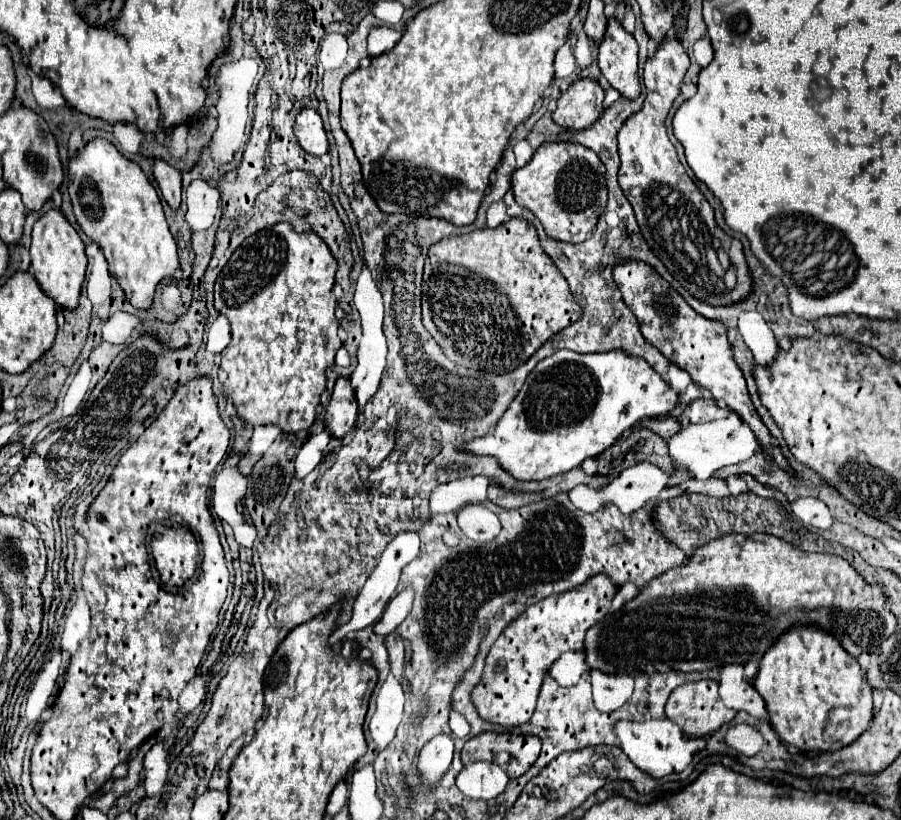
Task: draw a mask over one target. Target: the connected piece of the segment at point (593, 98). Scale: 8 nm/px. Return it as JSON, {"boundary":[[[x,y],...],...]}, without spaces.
{"boundary":[[[580,78],[558,98],[552,120],[564,130],[586,130],[604,112],[604,88],[590,78]]]}

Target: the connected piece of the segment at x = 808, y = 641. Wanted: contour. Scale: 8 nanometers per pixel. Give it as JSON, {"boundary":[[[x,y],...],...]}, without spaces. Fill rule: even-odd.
{"boundary":[[[816,624],[790,626],[784,634],[772,642],[770,650],[760,660],[758,674],[754,678],[754,688],[766,702],[766,710],[770,714],[770,724],[782,742],[792,744],[800,750],[812,752],[834,752],[842,746],[854,742],[862,732],[870,728],[872,722],[872,688],[866,680],[864,670],[852,654],[842,650],[836,636],[830,632],[822,632]]]}

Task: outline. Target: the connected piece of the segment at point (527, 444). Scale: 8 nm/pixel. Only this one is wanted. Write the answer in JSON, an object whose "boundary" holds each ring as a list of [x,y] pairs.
{"boundary":[[[558,350],[556,354],[544,358],[526,378],[516,400],[510,404],[506,414],[500,418],[492,434],[474,438],[462,446],[462,450],[494,456],[498,464],[518,480],[546,480],[556,474],[564,474],[580,466],[586,458],[598,456],[616,438],[632,428],[642,418],[656,418],[672,412],[678,402],[678,392],[674,392],[642,358],[624,354],[624,350],[578,354],[572,350]]]}

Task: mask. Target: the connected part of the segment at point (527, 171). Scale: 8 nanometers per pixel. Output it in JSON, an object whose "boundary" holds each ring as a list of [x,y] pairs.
{"boundary":[[[544,142],[532,160],[512,172],[514,200],[528,208],[544,226],[546,234],[562,242],[584,242],[606,206],[606,178],[600,158],[582,144]]]}

